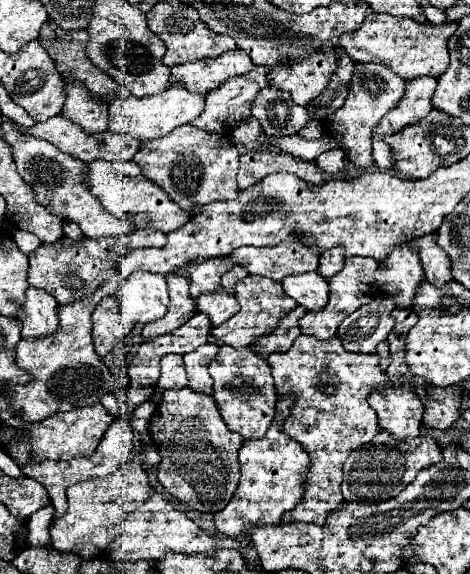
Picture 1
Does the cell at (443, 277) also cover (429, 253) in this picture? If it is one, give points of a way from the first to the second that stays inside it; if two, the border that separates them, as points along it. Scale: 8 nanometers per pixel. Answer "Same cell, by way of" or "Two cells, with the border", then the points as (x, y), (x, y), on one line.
Same cell, by way of (444, 261)

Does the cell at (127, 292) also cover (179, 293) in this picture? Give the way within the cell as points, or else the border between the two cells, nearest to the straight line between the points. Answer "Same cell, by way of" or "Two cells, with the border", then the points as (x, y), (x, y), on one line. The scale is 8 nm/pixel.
Two cells, with the border (143, 326), (161, 319), (168, 312), (170, 298), (165, 276)

